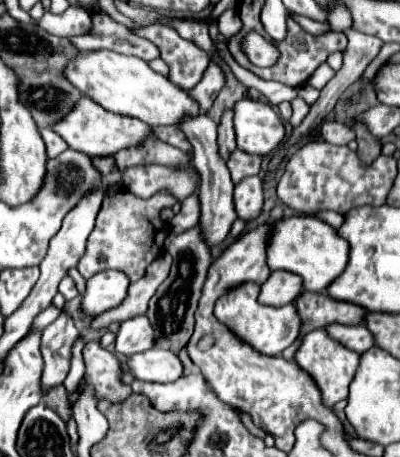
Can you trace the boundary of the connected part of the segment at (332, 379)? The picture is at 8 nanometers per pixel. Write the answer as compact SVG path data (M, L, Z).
M319 328L319 330L313 330L311 334L307 334L305 340L303 340L303 344L301 344L301 348L299 348L297 354L295 354L295 362L297 362L303 370L307 370L307 372L315 378L317 386L321 388L325 406L333 406L335 402L347 398L349 382L351 382L353 376L355 376L355 370L357 370L357 366L359 366L359 358L361 358L361 356L359 356L357 352L343 348L341 342L335 342L335 340L327 334L325 328Z

